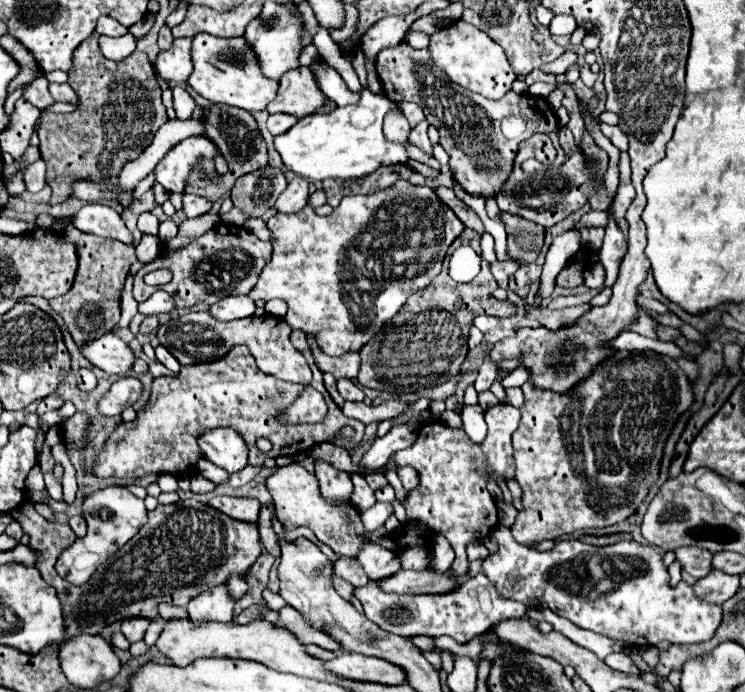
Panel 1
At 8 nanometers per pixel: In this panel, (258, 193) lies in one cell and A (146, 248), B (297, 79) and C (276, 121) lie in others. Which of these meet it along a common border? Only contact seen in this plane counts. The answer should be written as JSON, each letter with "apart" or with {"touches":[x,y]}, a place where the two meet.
{"A":"apart","B":"apart","C":"apart"}

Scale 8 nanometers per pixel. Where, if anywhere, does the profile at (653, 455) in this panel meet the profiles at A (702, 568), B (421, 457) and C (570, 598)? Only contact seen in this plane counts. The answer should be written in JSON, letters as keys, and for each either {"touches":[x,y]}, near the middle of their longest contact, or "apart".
{"A":"apart","B":{"touches":[512,442]},"C":{"touches":[518,542]}}

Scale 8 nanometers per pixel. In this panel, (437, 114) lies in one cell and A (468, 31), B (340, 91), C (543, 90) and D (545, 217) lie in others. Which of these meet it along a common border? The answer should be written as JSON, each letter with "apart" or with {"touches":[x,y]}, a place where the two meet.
{"A":{"touches":[460,84]},"B":"apart","C":{"touches":[536,96]},"D":{"touches":[504,186]}}

